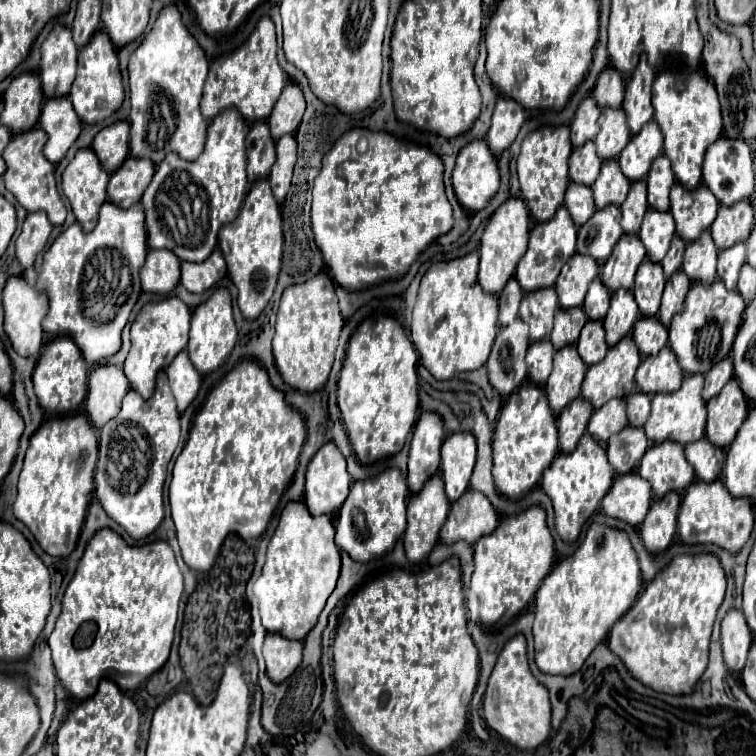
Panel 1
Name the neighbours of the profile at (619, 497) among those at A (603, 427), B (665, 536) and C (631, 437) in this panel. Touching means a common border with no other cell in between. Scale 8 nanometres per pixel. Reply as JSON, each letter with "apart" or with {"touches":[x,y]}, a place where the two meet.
{"A":"apart","B":{"touches":[646,512]},"C":{"touches":[625,473]}}

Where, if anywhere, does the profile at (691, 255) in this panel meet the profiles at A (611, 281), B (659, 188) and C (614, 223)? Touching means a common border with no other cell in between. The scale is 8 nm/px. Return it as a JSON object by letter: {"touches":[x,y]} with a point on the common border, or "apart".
{"A":"apart","B":"apart","C":"apart"}

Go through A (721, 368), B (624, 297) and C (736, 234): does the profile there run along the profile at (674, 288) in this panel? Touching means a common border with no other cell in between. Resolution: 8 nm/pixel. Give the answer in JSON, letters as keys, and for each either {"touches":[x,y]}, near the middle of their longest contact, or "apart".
{"A":"apart","B":"apart","C":"apart"}

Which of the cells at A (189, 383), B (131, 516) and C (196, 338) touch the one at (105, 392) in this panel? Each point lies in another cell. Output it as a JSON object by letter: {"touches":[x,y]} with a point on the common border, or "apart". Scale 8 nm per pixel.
{"A":"apart","B":{"touches":[118,410]},"C":"apart"}

